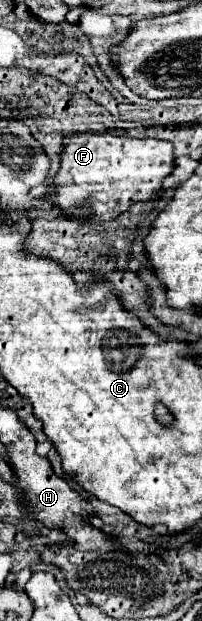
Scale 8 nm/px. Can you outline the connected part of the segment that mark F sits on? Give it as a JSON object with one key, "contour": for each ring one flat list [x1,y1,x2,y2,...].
{"contour":[[75,133,65,135,63,151,61,151,61,167,55,175,55,207,61,209,63,217,103,223,119,217,137,201,147,201,153,193,161,191,163,179,173,171,173,145,169,141,159,139,131,139,131,137,115,137,109,133]]}

